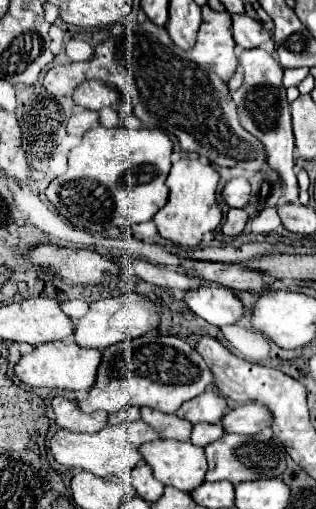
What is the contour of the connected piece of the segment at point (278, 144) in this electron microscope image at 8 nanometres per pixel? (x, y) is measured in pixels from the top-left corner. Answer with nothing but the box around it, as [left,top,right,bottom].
[233,48,299,202]

